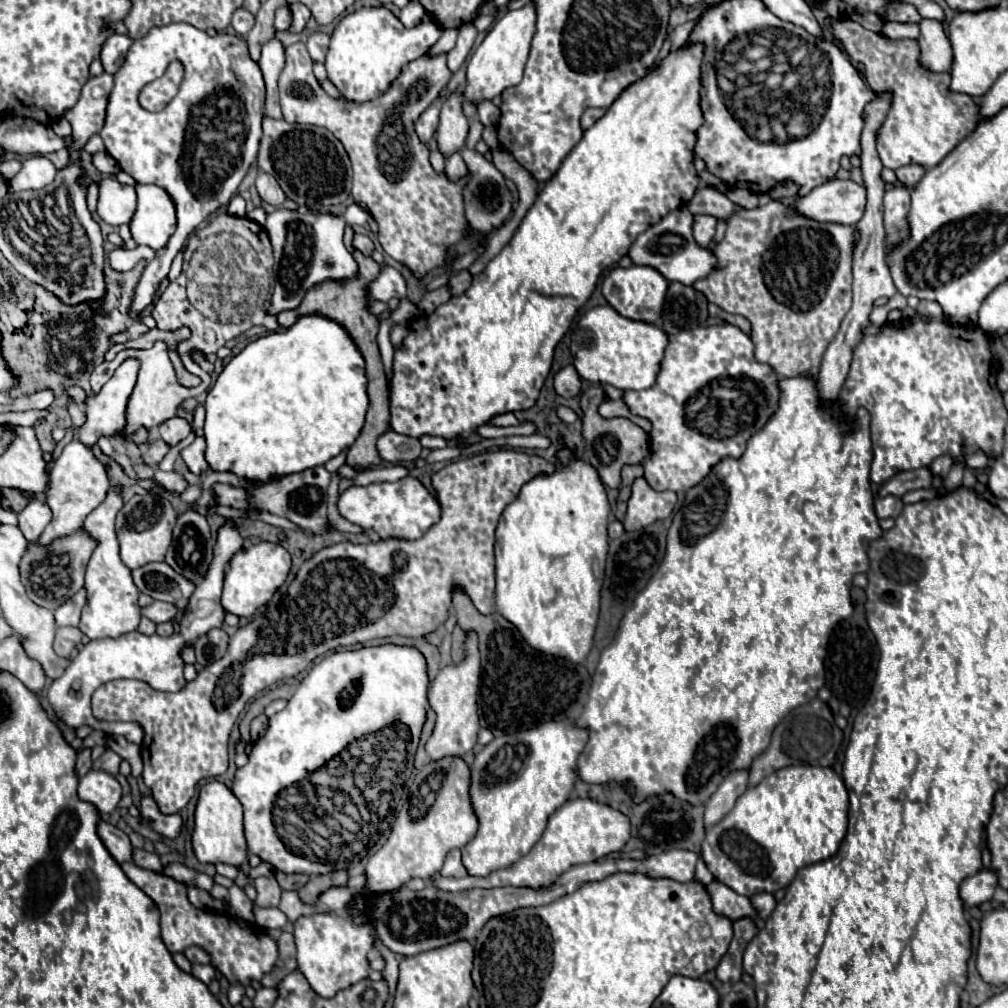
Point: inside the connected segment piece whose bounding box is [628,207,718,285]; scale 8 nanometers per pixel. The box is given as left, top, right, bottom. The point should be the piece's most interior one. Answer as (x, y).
(669, 246)

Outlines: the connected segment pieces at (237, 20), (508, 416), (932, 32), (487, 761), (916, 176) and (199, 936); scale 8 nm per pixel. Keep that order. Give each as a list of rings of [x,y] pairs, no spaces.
[[[236,9],[234,15],[232,15],[232,27],[236,29],[238,35],[248,35],[248,31],[252,29],[254,25],[254,15],[248,13],[246,9]]]
[[[502,413],[502,415],[496,415],[488,421],[488,425],[494,425],[494,427],[508,427],[508,425],[518,425],[514,413]]]
[[[922,19],[920,23],[920,55],[918,63],[932,71],[932,73],[944,73],[952,67],[952,47],[948,43],[948,37],[938,21]]]
[[[570,719],[562,721],[544,721],[538,727],[526,729],[524,733],[502,735],[490,741],[472,761],[472,807],[480,819],[480,829],[476,837],[462,847],[462,861],[468,867],[470,875],[488,875],[496,869],[516,863],[520,855],[526,855],[532,849],[532,843],[540,839],[548,815],[562,807],[568,801],[568,795],[576,783],[576,761],[588,741],[588,729],[578,727]]]
[[[908,165],[908,167],[896,169],[896,177],[906,189],[914,189],[918,185],[918,181],[924,177],[924,173],[926,173],[926,169],[920,165]]]
[[[124,863],[122,871],[136,887],[140,887],[150,899],[156,901],[156,905],[162,913],[162,917],[160,917],[162,939],[170,953],[184,951],[190,945],[198,945],[210,953],[212,965],[218,967],[222,971],[222,975],[226,975],[228,981],[240,981],[244,985],[248,985],[250,979],[260,981],[266,973],[272,971],[276,957],[278,957],[278,947],[276,947],[276,941],[272,941],[268,933],[264,933],[260,929],[248,931],[248,929],[242,929],[238,925],[238,921],[234,921],[232,917],[196,909],[184,895],[184,883],[178,883],[176,879],[172,879],[168,875],[144,871],[142,867],[136,867],[134,863]]]

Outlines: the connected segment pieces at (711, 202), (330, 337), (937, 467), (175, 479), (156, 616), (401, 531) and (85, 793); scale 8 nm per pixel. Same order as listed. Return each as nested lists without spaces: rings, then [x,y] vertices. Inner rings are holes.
[[[700,187],[696,191],[696,195],[690,199],[688,203],[688,209],[698,215],[698,213],[706,213],[706,215],[712,215],[716,219],[730,219],[730,215],[734,213],[736,205],[726,197],[722,195],[720,191],[712,189],[712,187]]]
[[[300,315],[288,329],[248,343],[218,375],[206,397],[206,461],[214,471],[232,471],[264,483],[272,475],[288,475],[324,465],[360,435],[368,407],[364,359],[348,331],[324,315]]]
[[[942,455],[942,457],[938,457],[938,459],[932,461],[930,471],[934,475],[946,475],[952,469],[952,465],[954,465],[954,457],[952,455]]]
[[[156,469],[156,471],[154,471],[154,481],[156,481],[158,485],[162,485],[164,489],[176,491],[176,493],[184,493],[186,487],[188,487],[188,481],[186,481],[180,473],[176,473],[176,471],[164,473],[164,471]]]
[[[154,601],[152,605],[142,609],[142,615],[146,615],[148,619],[152,619],[154,623],[164,623],[164,621],[172,621],[176,617],[178,609],[172,603],[164,603],[164,601]]]
[[[404,477],[394,483],[370,483],[366,487],[352,485],[340,495],[338,511],[344,519],[374,529],[382,539],[418,539],[440,519],[440,503],[416,477]]]
[[[90,769],[78,785],[78,797],[82,801],[90,801],[98,807],[100,813],[110,813],[118,805],[122,795],[120,783],[106,771]]]

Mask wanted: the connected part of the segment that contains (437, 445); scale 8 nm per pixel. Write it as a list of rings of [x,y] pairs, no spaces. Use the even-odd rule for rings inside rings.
[[[422,435],[420,443],[422,443],[422,447],[428,447],[428,449],[442,449],[442,447],[446,447],[446,439],[444,437],[434,437],[434,435]]]

